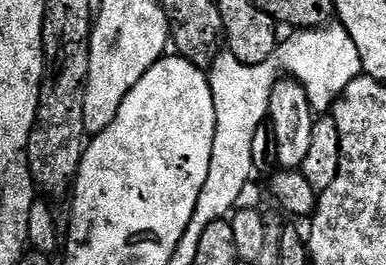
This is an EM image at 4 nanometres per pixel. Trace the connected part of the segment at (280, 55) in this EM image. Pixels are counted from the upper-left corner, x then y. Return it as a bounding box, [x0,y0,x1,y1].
[186,24,362,240]

